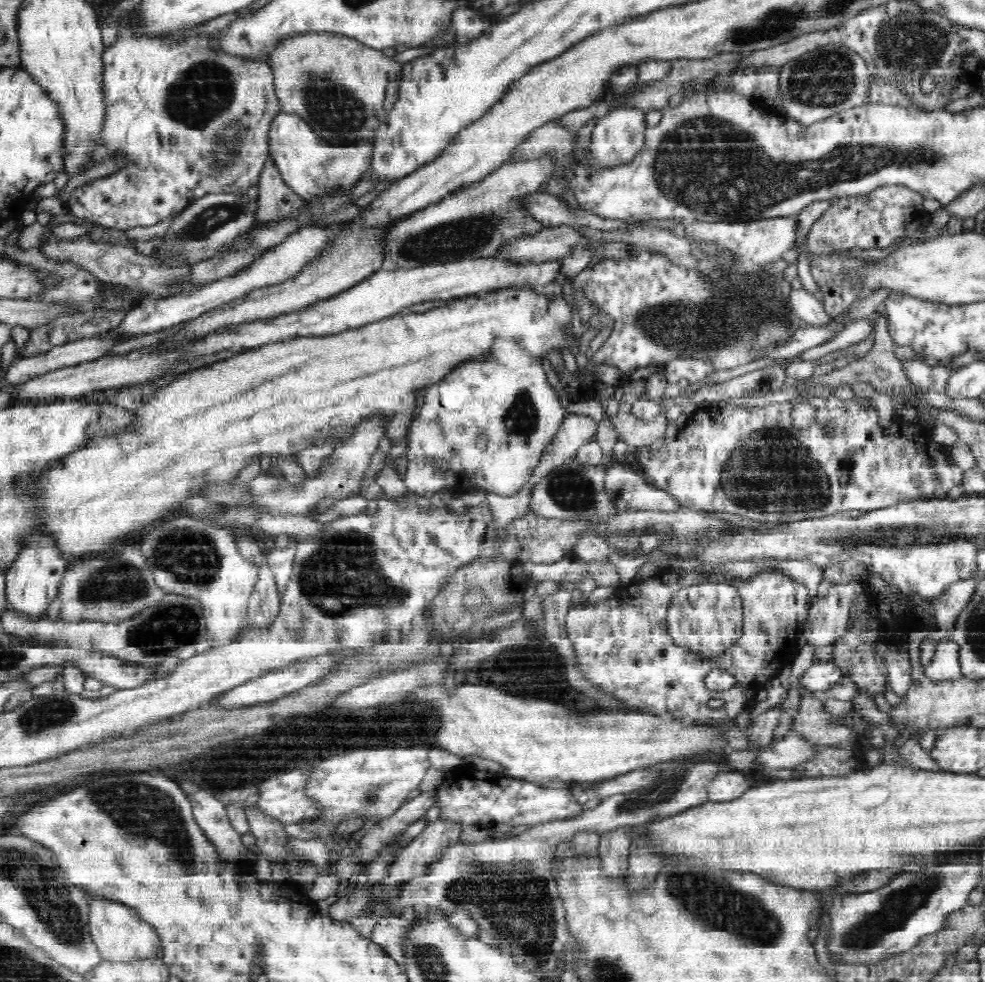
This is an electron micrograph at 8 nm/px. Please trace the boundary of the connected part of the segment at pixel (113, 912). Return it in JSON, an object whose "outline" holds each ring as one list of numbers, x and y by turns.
{"outline":[[89,897,89,929,90,936,98,947,103,961,137,963,140,960,160,959,164,955,161,937,158,936,157,929,143,921,135,909,127,907,125,904]]}

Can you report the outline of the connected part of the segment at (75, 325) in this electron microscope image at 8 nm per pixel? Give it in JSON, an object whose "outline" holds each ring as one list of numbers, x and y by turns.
{"outline":[[128,309,105,312,94,310,84,315,62,315,48,324,30,330,22,357,34,357,49,352,52,347,76,340,102,335,123,321]]}

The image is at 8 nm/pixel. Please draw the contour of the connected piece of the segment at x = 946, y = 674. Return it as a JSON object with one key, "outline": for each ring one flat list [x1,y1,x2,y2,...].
{"outline":[[952,637,940,639,936,644,935,655,929,666,922,666,922,673,935,681,962,676,960,645]]}

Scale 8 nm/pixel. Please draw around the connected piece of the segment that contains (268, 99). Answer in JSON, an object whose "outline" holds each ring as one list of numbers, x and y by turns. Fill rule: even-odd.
{"outline":[[196,25,184,28,180,31,170,32,168,35,159,36,140,36,131,34,126,26,117,28,117,40,114,44,104,48,102,55,103,60,103,101,104,101,104,118,103,127,100,129,100,144,106,146,112,154,120,154,122,162,128,160,128,168,124,166,122,170,104,176,104,178,95,179,90,186,77,187,67,194,69,213,72,213,79,219,85,219,100,226,116,226,117,229,126,230,135,226,154,226,166,220,169,216,176,215,190,204,192,199,200,198,212,193,228,193,244,195,252,188,257,186,260,173,264,168,264,163,270,157,269,153,269,128,274,118,281,112,277,97,275,96,275,85,273,82,273,71,268,62,256,59,243,59,240,56,228,55,227,52,215,50,211,46,209,34,200,32],[234,120,242,120,246,124,246,132,242,132,242,156,238,156,238,164,230,168,230,172,222,171,222,176,214,176,214,171,210,172,210,140,214,140,214,132,218,128,226,127,226,124,234,124]]}

